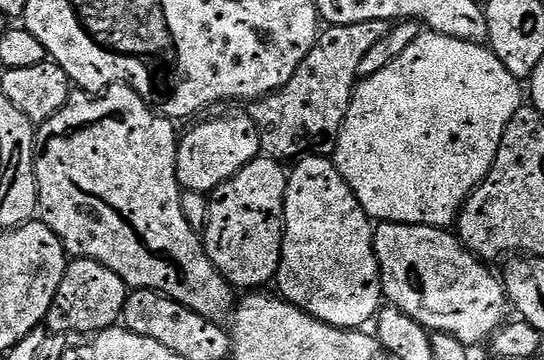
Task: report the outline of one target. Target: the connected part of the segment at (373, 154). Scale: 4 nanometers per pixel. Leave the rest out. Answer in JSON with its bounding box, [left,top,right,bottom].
[336,30,525,228]

